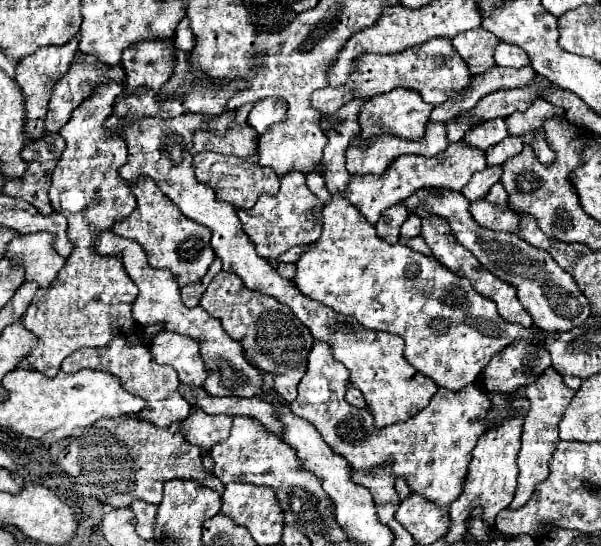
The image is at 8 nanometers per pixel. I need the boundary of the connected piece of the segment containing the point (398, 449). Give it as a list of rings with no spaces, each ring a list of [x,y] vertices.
[[[316,340],[308,356],[308,370],[298,386],[298,398],[290,402],[288,408],[292,414],[312,422],[324,442],[336,450],[336,454],[348,458],[352,470],[364,472],[392,460],[394,476],[404,476],[412,492],[426,496],[438,506],[450,506],[462,492],[470,454],[478,438],[486,432],[484,418],[492,404],[486,392],[474,384],[460,392],[438,388],[430,404],[416,416],[378,430],[366,408],[350,406],[344,400],[349,376],[346,366],[334,360],[332,348]]]

